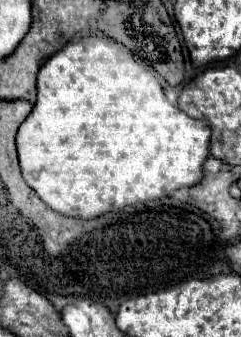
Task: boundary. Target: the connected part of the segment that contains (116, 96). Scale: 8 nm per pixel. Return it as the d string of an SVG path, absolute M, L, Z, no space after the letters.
M73 38L65 48L55 52L39 70L37 78L37 102L31 110L31 114L25 118L25 122L19 126L17 132L17 154L19 154L19 166L23 180L37 192L37 196L55 212L65 214L65 216L75 216L75 218L95 218L105 212L111 212L115 208L123 208L135 202L147 202L147 200L157 200L163 198L177 188L185 186L195 186L203 178L203 162L209 156L209 138L211 138L211 128L205 120L195 120L181 112L177 106L173 106L165 94L161 84L155 78L155 72L151 70L149 64L145 64L139 56L135 56L129 48L115 40L87 40L83 38Z

